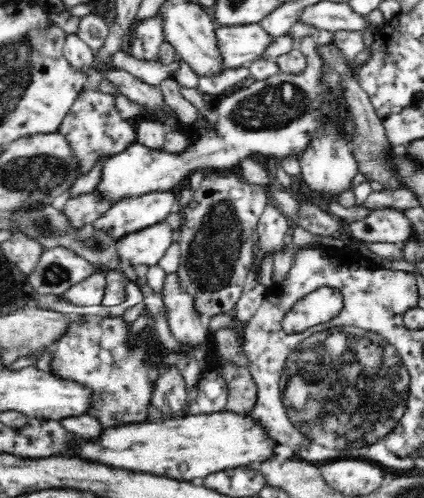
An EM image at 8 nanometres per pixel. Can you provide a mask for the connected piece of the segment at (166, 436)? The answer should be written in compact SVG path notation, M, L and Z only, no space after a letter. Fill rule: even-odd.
M218 411L212 414L198 414L198 415L190 415L186 414L182 417L174 417L166 418L165 420L160 420L160 422L152 422L152 421L144 421L141 423L132 423L129 425L124 425L121 427L116 427L113 429L104 429L104 432L97 438L94 439L94 442L86 442L86 439L80 439L80 450L77 456L79 458L94 458L94 460L98 460L98 462L108 463L110 462L110 466L118 466L118 468L125 468L126 470L138 471L138 472L146 472L148 474L154 474L162 477L173 478L179 481L193 480L196 482L200 482L205 476L212 474L213 472L233 469L234 467L244 466L244 465L252 465L252 464L262 464L263 462L273 460L274 456L274 448L276 448L277 439L270 438L268 430L265 429L265 426L262 426L260 422L257 421L256 418L253 418L252 415L241 415L236 414L234 411ZM180 464L186 464L188 466L188 471L185 474L180 472Z

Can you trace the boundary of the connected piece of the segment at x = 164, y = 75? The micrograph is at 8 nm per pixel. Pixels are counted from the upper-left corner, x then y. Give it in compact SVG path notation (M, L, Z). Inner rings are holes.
M120 52L111 55L111 66L133 74L141 82L155 88L160 88L162 80L171 78L172 74L180 68L178 62L164 65L160 64L160 62L138 61L131 58L130 55Z

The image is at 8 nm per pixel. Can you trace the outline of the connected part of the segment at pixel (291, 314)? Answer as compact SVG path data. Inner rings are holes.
M320 287L297 300L281 323L287 334L304 334L312 326L334 318L342 308L343 294L338 289Z

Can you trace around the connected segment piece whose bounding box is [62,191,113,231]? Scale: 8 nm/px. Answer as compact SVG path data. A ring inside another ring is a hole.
M97 192L79 195L64 202L63 213L72 229L79 231L84 225L94 222L100 214L112 207L112 202L101 200Z

